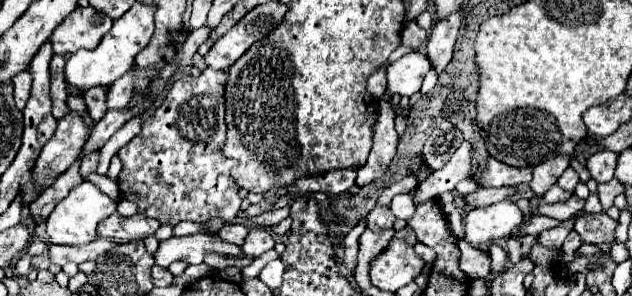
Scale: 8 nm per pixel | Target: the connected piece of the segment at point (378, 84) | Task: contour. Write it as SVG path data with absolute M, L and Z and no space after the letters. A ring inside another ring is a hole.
M385 64L381 68L377 68L371 76L369 76L369 82L367 82L367 90L373 94L373 96L381 96L385 92Z

